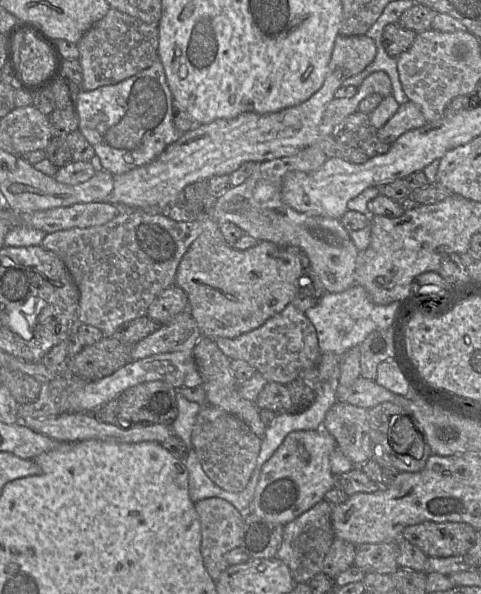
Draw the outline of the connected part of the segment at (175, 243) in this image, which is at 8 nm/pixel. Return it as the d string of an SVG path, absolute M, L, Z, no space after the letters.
M116 207L119 215L104 225L49 233L40 244L57 254L72 275L80 293L80 324L98 328L105 337L112 337L122 324L147 315L153 300L175 283L183 255L202 231L194 217L177 222L164 212Z

